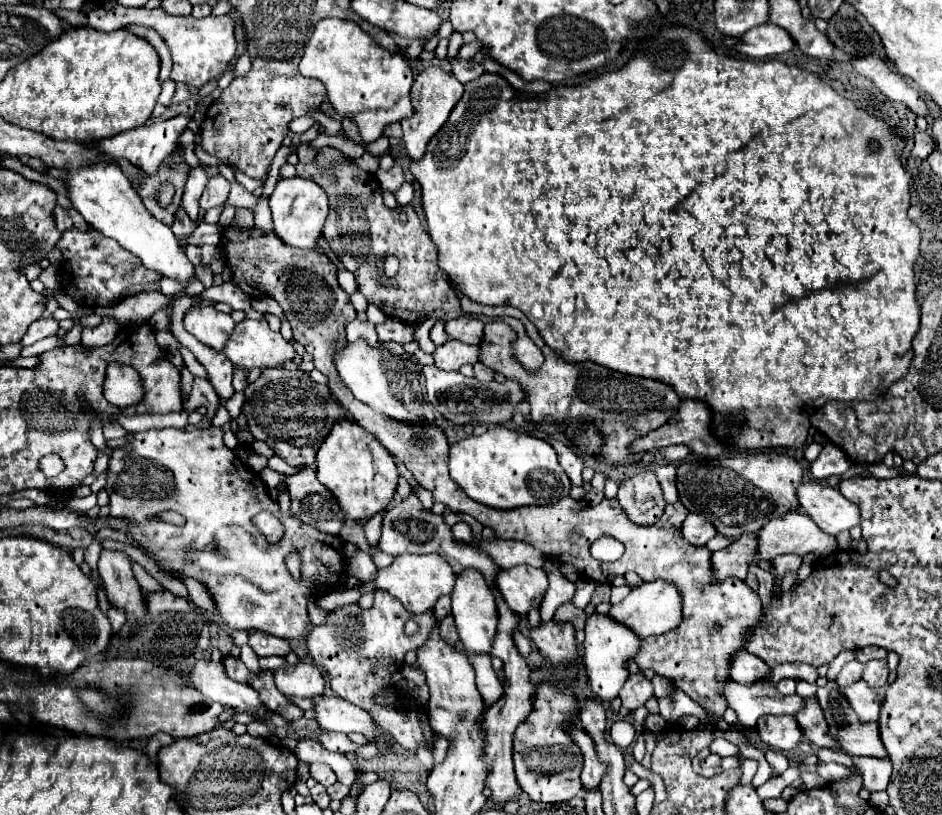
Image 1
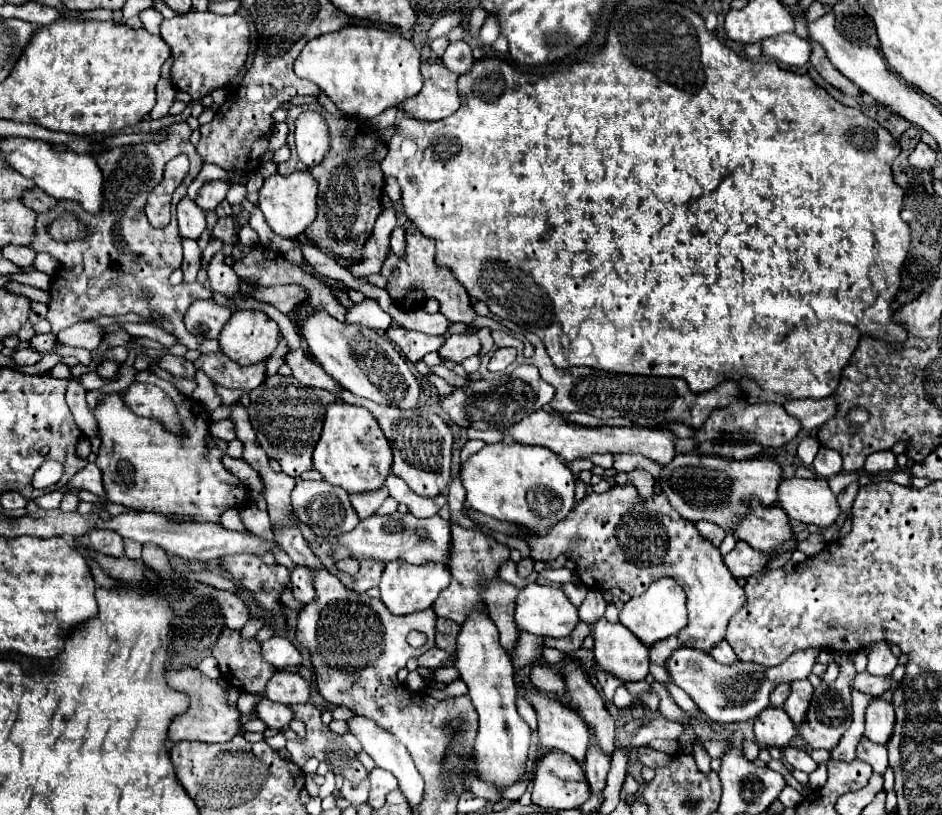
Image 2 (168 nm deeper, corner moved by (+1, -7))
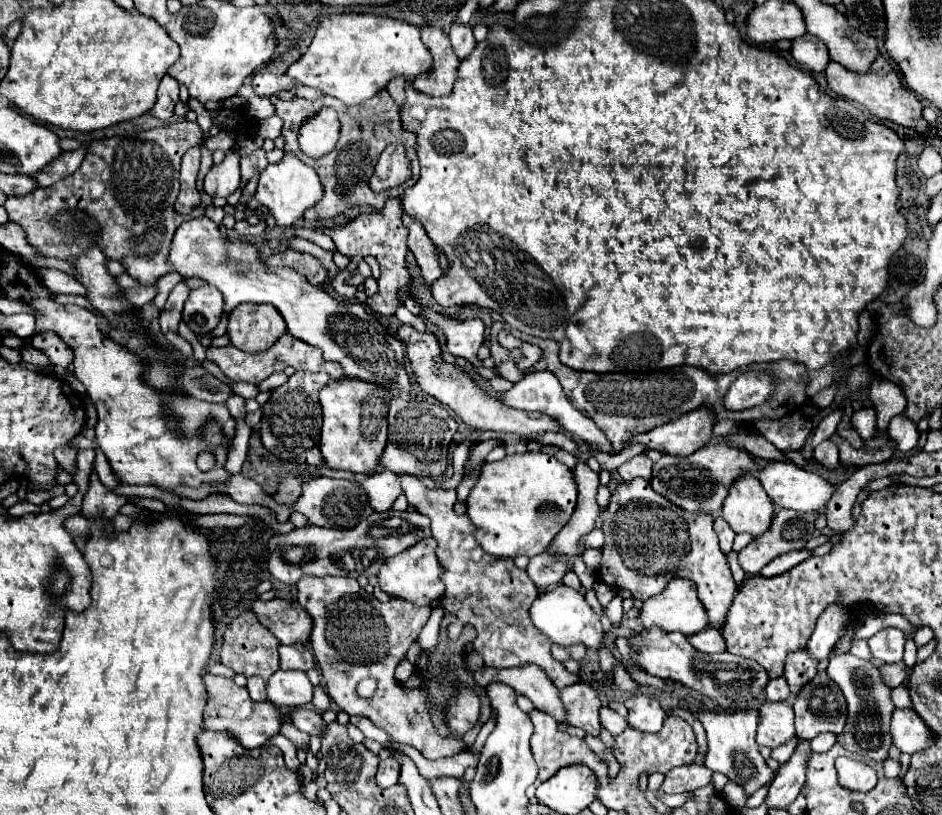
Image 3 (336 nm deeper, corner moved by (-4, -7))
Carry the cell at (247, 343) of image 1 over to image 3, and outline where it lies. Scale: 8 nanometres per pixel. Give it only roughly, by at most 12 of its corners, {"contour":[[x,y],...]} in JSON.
{"contour":[[241,303],[227,335],[241,351],[267,351],[287,325],[275,307]]}

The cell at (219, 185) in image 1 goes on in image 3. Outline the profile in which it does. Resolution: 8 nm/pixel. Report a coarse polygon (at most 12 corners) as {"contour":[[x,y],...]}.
{"contour":[[239,153],[213,165],[203,181],[211,197],[229,197],[241,181]]}

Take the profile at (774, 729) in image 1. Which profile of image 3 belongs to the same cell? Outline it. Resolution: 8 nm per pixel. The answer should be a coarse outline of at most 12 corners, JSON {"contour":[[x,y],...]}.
{"contour":[[763,703],[757,743],[773,749],[795,737],[793,707]]}

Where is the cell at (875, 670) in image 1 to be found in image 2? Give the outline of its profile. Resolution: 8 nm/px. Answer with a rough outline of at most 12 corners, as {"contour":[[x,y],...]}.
{"contour":[[884,641],[868,653],[868,673],[890,677],[896,657]]}

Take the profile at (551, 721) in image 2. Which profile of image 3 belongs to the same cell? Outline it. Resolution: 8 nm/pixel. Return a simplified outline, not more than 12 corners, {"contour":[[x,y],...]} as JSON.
{"contour":[[527,663],[475,671],[475,683],[501,681],[537,709],[567,723],[559,689]]}

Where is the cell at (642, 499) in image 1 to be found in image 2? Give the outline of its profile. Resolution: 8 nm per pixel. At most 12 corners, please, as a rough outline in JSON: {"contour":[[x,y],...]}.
{"contour":[[644,471],[618,473],[616,485],[632,485],[642,499],[654,495],[654,477]]}

